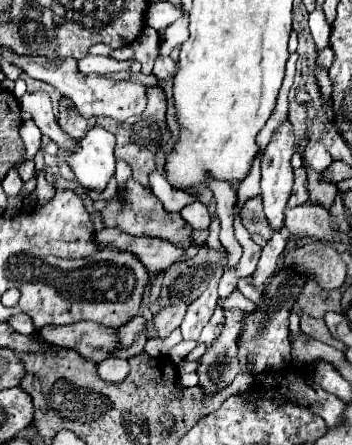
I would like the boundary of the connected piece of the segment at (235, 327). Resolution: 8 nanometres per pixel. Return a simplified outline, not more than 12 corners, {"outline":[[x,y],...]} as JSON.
{"outline":[[224,311],[216,341],[200,357],[204,397],[224,391],[242,371],[238,337],[244,313]]}

